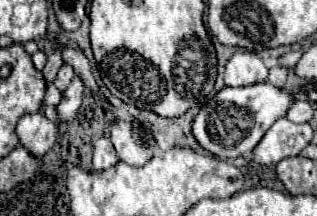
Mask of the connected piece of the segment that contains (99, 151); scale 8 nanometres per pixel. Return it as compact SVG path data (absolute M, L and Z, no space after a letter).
M102 137L94 143L94 159L92 159L92 165L94 165L94 171L100 173L104 169L110 169L112 165L118 163L118 155L110 143L108 137Z

